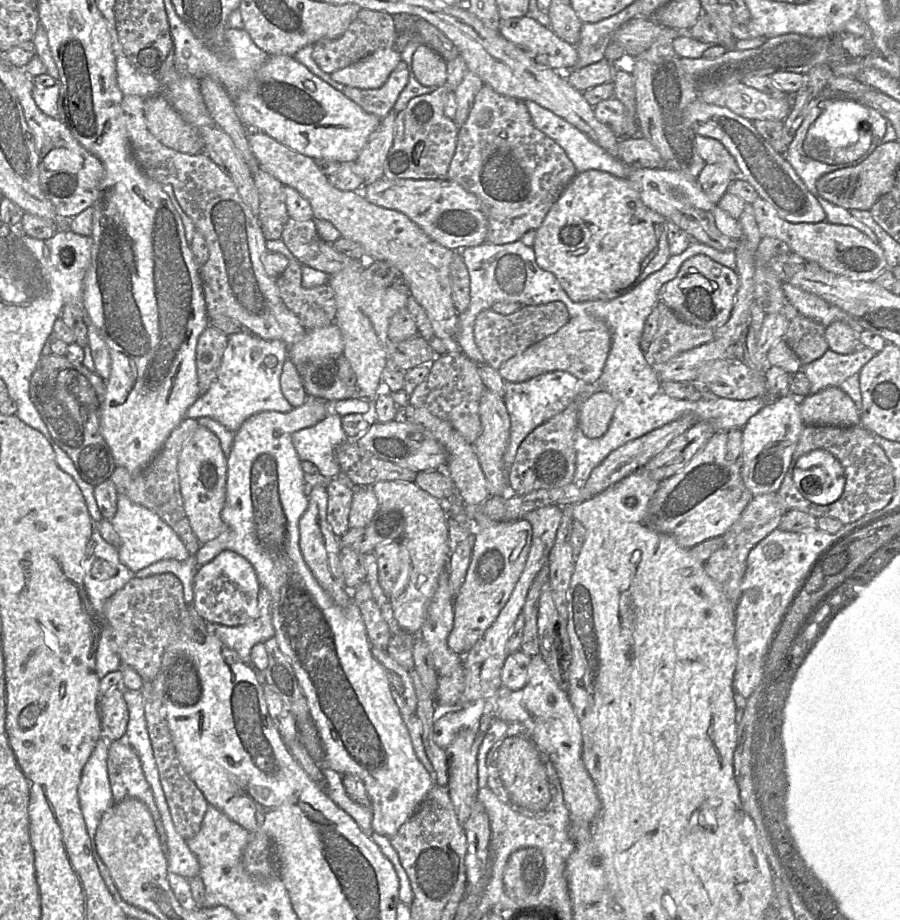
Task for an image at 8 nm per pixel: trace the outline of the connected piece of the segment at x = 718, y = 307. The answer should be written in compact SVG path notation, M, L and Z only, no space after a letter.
M695 255L683 262L676 277L661 287L659 301L685 322L716 330L728 321L738 288L739 280L734 270L705 255Z

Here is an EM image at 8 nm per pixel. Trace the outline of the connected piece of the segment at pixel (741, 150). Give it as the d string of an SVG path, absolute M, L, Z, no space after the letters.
M699 98L685 110L686 126L695 134L719 141L735 159L737 176L747 181L759 197L770 204L778 216L790 223L826 221L820 203L809 192L783 154L775 151L757 132L752 121L727 108L711 105Z

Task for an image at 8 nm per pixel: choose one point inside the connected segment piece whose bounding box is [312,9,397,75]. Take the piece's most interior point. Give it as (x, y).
(371, 30)

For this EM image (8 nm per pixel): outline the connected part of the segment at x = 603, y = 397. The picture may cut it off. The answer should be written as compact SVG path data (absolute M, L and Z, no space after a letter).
M597 392L583 402L578 427L587 438L600 438L606 433L615 409L616 401L609 393Z

